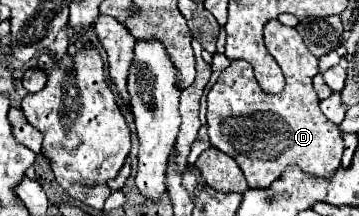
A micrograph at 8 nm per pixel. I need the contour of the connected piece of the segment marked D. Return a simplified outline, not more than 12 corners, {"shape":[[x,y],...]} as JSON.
{"shape":[[277,19],[263,41],[285,89],[233,59],[207,93],[211,145],[251,189],[287,167],[333,177],[343,155],[311,79]]}

